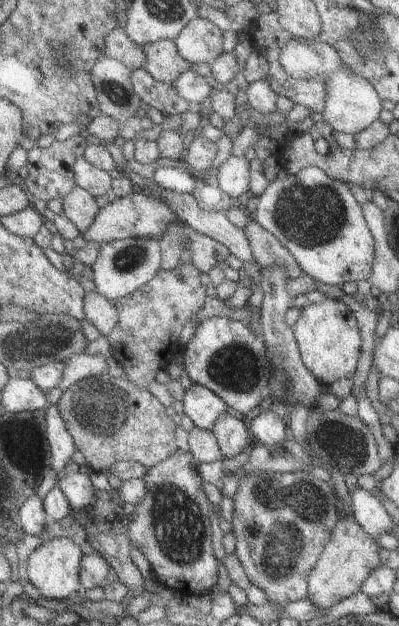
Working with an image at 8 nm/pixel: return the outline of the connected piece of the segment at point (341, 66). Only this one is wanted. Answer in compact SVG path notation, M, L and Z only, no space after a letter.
M292 39L281 46L278 62L293 79L309 80L321 76L325 80L325 106L321 114L330 130L355 135L379 119L383 110L381 98L365 78L349 72L340 49L323 40Z

